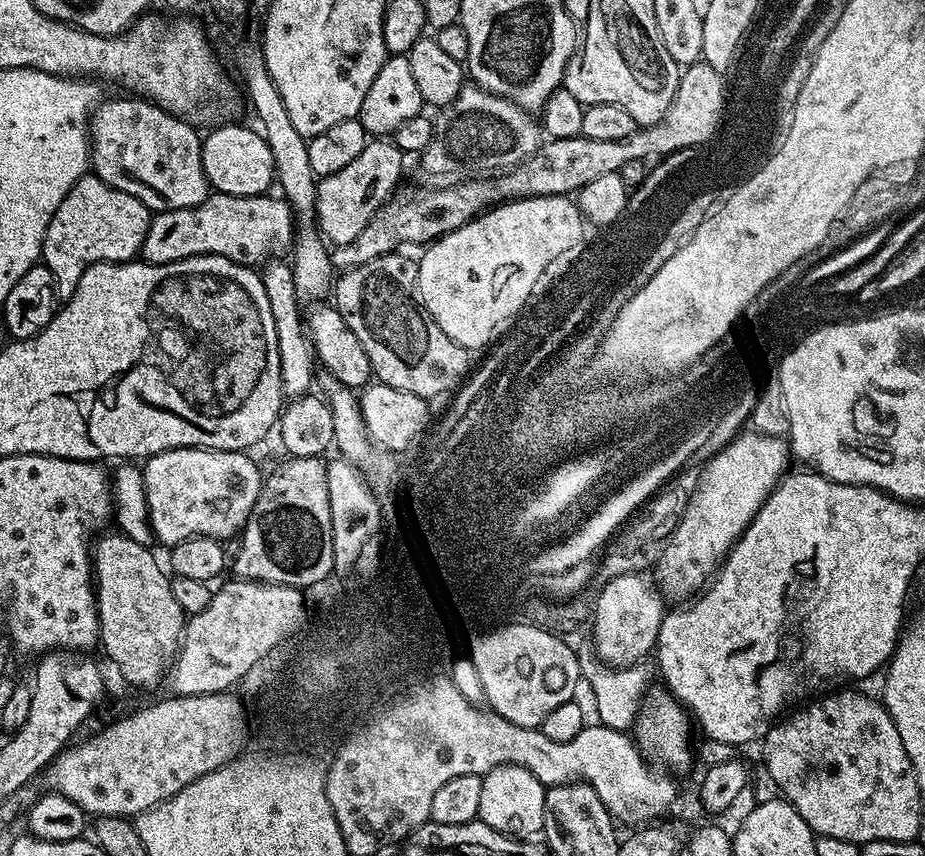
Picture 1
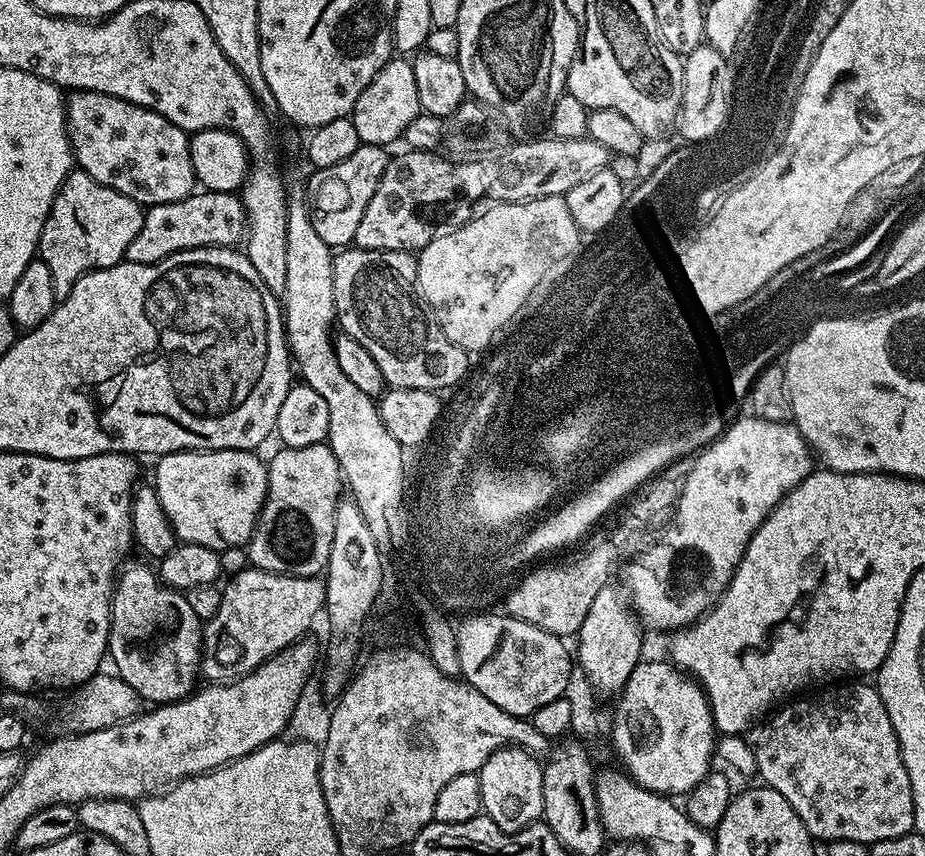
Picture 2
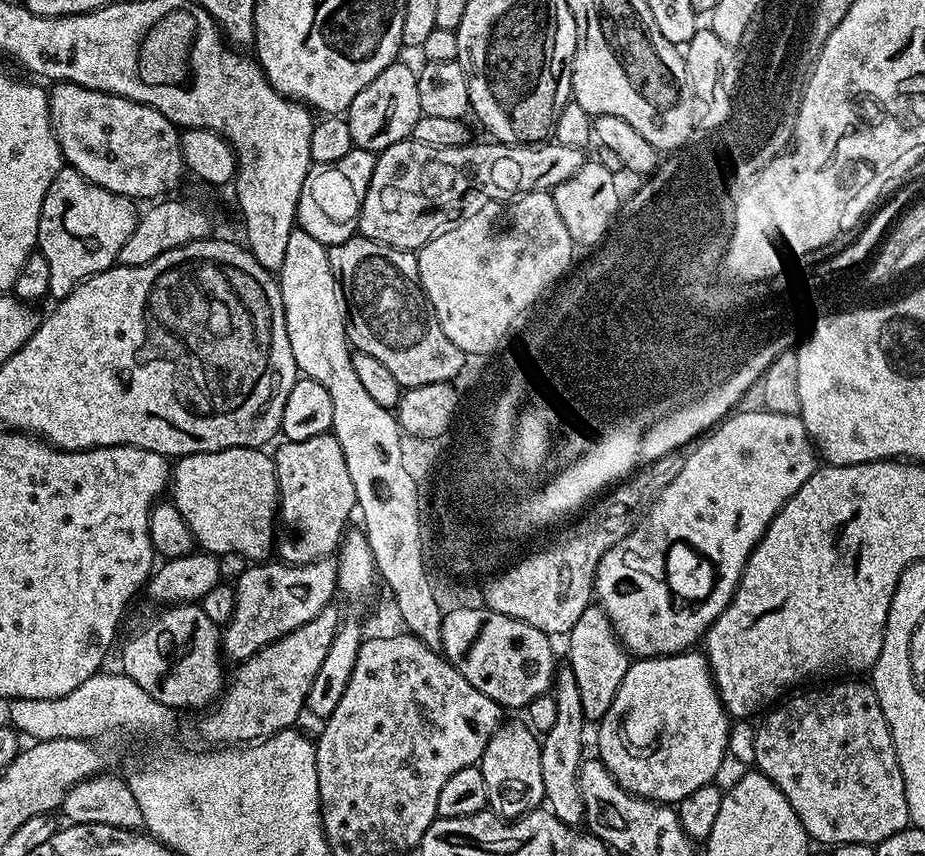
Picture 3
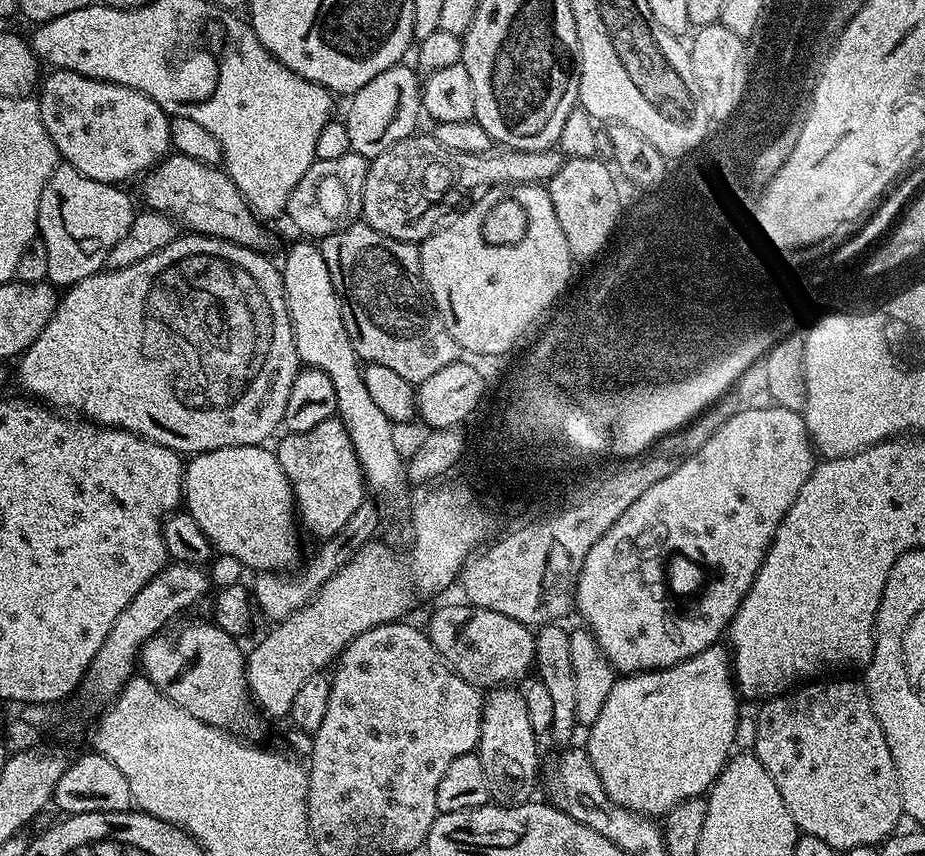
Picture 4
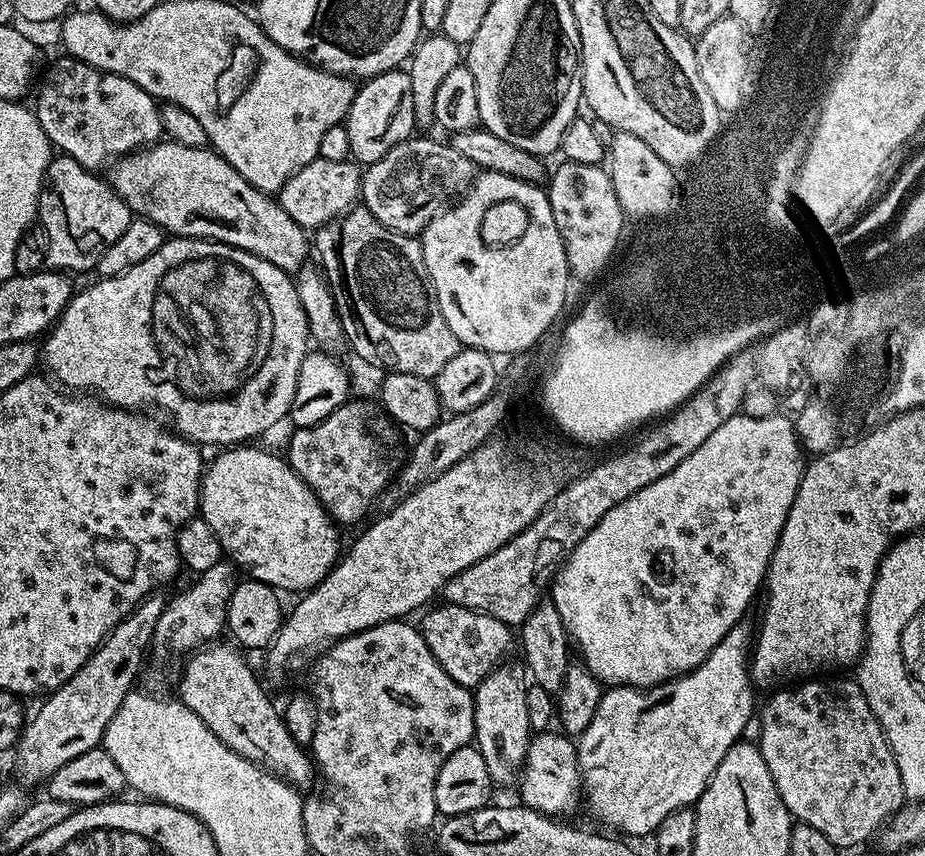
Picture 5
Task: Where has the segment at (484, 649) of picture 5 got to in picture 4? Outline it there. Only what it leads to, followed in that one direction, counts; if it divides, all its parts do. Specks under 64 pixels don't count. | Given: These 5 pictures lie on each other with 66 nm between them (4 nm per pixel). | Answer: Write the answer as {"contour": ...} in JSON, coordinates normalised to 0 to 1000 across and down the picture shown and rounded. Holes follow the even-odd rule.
{"contour":[[[505,703],[484,706],[463,724],[463,748],[479,771],[504,797],[520,806],[531,806],[562,797],[579,775],[579,744],[572,730],[534,713],[512,710]]]}

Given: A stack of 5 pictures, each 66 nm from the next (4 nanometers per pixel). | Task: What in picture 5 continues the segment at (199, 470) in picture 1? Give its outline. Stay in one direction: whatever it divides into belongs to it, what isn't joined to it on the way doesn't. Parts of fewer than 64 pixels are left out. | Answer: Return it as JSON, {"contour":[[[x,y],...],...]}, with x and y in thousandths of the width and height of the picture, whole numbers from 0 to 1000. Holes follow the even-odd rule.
{"contour":[[[251,521],[242,528],[234,539],[226,541],[222,546],[221,554],[216,558],[216,592],[214,595],[215,606],[223,610],[223,614],[227,614],[227,619],[231,619],[231,624],[236,624],[236,633],[240,638],[242,650],[245,651],[256,665],[267,671],[271,676],[291,682],[293,687],[307,692],[320,692],[319,694],[328,694],[335,687],[342,687],[357,671],[357,666],[363,660],[363,655],[370,648],[370,636],[368,640],[368,621],[362,607],[355,602],[355,598],[346,590],[344,583],[338,576],[333,564],[325,558],[321,551],[311,543],[310,536],[306,532],[297,533],[294,528],[289,528],[285,523],[272,523],[277,521]]]}

